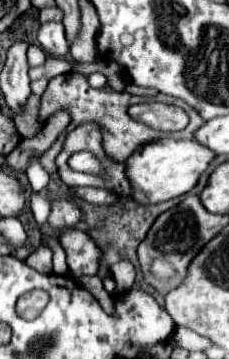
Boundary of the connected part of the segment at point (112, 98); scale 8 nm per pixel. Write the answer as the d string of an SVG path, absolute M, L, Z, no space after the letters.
M67 72L63 76L55 76L49 80L49 86L47 90L41 94L41 102L39 102L39 120L41 124L45 124L55 112L59 110L65 110L69 112L71 116L71 124L75 126L81 126L81 124L89 124L89 122L97 122L97 126L101 128L101 134L103 134L103 150L105 154L115 160L115 162L125 162L139 146L147 144L147 142L153 142L153 140L159 140L159 138L193 138L193 132L205 122L189 104L185 104L183 100L179 98L171 98L171 96L165 96L165 94L157 94L155 100L157 102L167 102L167 104L175 104L175 106L181 106L191 122L185 130L181 132L171 132L171 134L165 134L165 132L159 132L159 130L153 130L141 122L135 122L129 114L127 114L127 108L131 104L139 104L139 102L145 102L147 98L141 98L141 96L131 96L127 92L115 92L111 88L91 88L87 84L87 78L81 76L81 74L75 74L75 72Z

